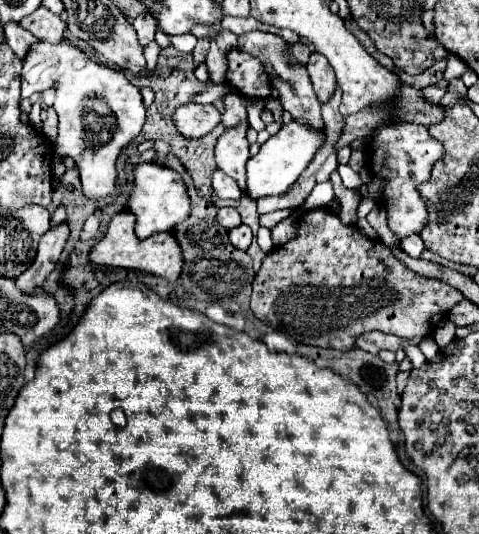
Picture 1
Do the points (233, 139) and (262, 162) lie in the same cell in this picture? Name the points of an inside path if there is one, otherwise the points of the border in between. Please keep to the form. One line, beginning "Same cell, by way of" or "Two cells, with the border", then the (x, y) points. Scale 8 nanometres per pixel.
Two cells, with the border (244, 192), (246, 191), (246, 164), (248, 163), (248, 160), (251, 157)

